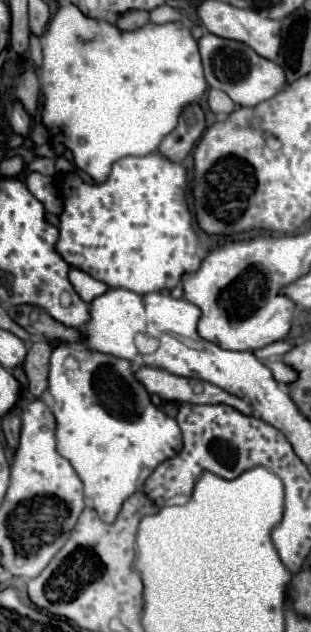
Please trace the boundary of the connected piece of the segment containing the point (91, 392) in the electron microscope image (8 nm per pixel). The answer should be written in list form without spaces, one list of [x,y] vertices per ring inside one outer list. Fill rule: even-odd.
[[[58,344],[50,358],[48,388],[41,398],[45,397],[54,398],[51,408],[58,422],[58,452],[66,460],[70,460],[72,468],[78,472],[84,484],[84,494],[92,498],[94,510],[106,524],[112,524],[116,520],[126,498],[142,490],[146,478],[154,472],[154,468],[178,454],[182,448],[182,434],[176,420],[168,418],[150,402],[146,388],[136,380],[132,364],[128,360],[94,352],[80,344]]]

